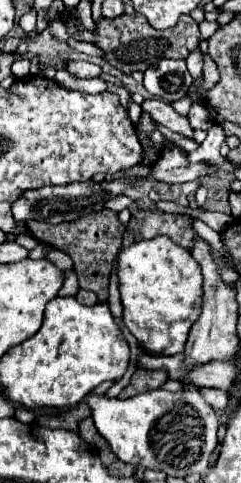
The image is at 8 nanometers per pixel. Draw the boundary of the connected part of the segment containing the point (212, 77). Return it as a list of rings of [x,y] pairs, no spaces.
[[[202,54],[202,60],[204,60],[204,72],[202,72],[202,76],[204,76],[204,84],[202,84],[202,88],[200,88],[200,98],[202,98],[202,94],[206,92],[206,90],[210,90],[216,82],[218,82],[218,70],[216,70],[216,64],[214,64],[214,60],[210,58],[210,54]]]

